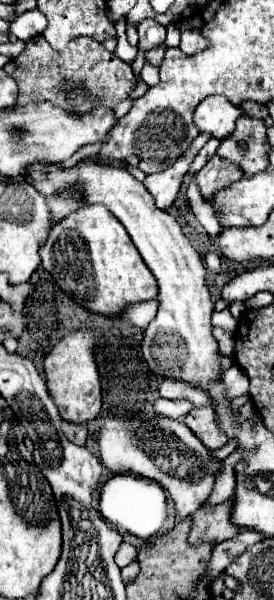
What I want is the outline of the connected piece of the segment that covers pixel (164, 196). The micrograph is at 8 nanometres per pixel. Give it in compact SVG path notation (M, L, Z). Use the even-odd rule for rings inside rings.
M200 133L196 139L194 139L194 145L190 145L190 149L186 149L186 153L166 171L162 173L154 173L154 175L146 175L144 179L144 185L146 189L152 193L152 197L156 199L156 205L160 209L168 209L178 191L180 191L180 183L182 183L182 177L186 175L190 163L194 161L194 157L198 155L198 151L208 143L208 139L212 139L210 133Z

